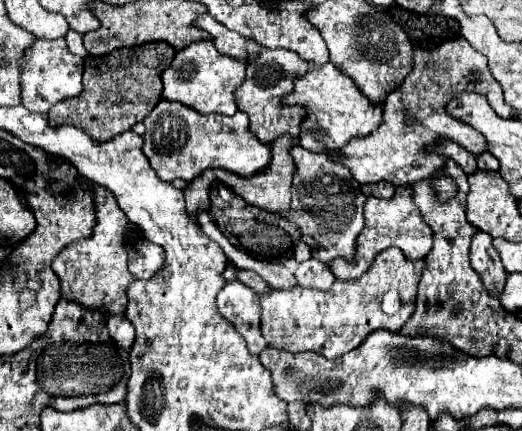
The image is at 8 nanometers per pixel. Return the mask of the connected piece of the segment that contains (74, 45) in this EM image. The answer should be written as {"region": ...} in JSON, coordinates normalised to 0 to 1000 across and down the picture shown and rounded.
{"region":[[[132,70],[128,79],[125,79],[125,93],[128,93],[128,111],[132,111],[132,121],[140,121],[140,125],[148,125],[148,130],[167,130],[167,116],[163,116],[163,107],[159,107],[159,84],[151,79],[151,74],[144,74],[144,70]]]}

